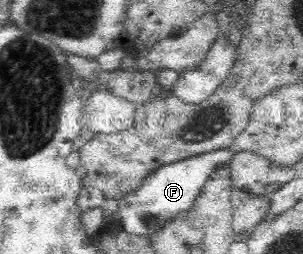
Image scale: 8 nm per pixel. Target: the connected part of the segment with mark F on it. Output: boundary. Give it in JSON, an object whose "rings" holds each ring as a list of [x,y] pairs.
{"rings":[[[212,150],[204,154],[192,155],[170,165],[162,166],[148,179],[140,184],[138,190],[130,192],[122,198],[119,210],[122,228],[128,233],[148,237],[158,227],[161,227],[168,217],[176,213],[186,214],[191,210],[194,200],[200,195],[202,187],[212,176],[230,163],[233,153],[226,150]]]}

